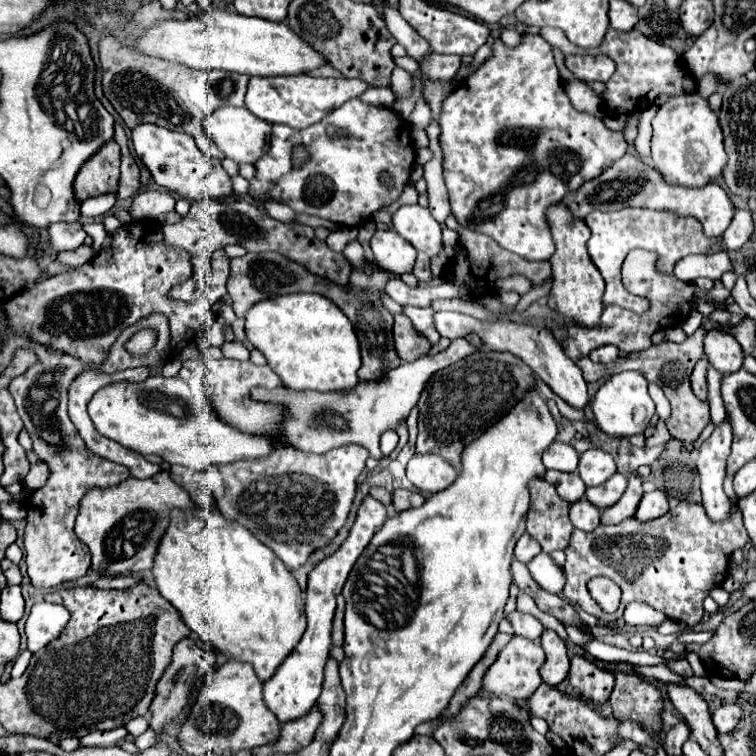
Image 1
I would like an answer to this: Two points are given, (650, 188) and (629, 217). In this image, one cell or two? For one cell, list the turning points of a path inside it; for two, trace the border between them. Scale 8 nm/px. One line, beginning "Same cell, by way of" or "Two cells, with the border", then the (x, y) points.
Two cells, with the border (585, 219), (587, 214), (595, 210), (614, 212), (628, 207), (670, 210), (671, 212), (679, 213), (681, 216), (694, 216), (696, 219)

